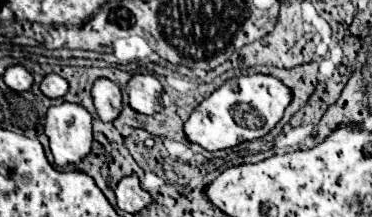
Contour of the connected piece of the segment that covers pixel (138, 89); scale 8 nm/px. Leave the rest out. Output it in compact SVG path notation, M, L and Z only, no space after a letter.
M133 75L127 83L129 105L143 115L153 115L161 109L163 87L153 75Z

